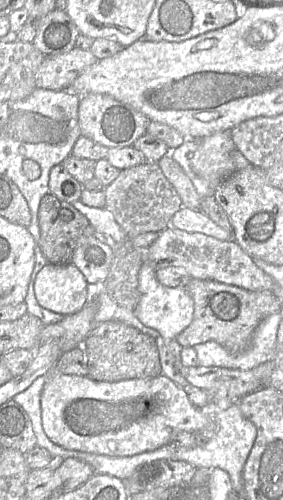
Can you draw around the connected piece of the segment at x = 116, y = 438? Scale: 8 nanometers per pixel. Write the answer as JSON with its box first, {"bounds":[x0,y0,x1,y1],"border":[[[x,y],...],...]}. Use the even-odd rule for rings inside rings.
{"bounds":[41,371,219,457],"border":[[[51,371],[41,393],[42,427],[55,444],[85,453],[112,457],[127,457],[158,449],[173,441],[180,431],[199,432],[200,441],[212,433],[213,414],[219,406],[205,405],[203,410],[194,406],[188,394],[173,380],[163,374],[151,378],[127,379],[116,382],[96,381],[88,376],[66,375]]]}

